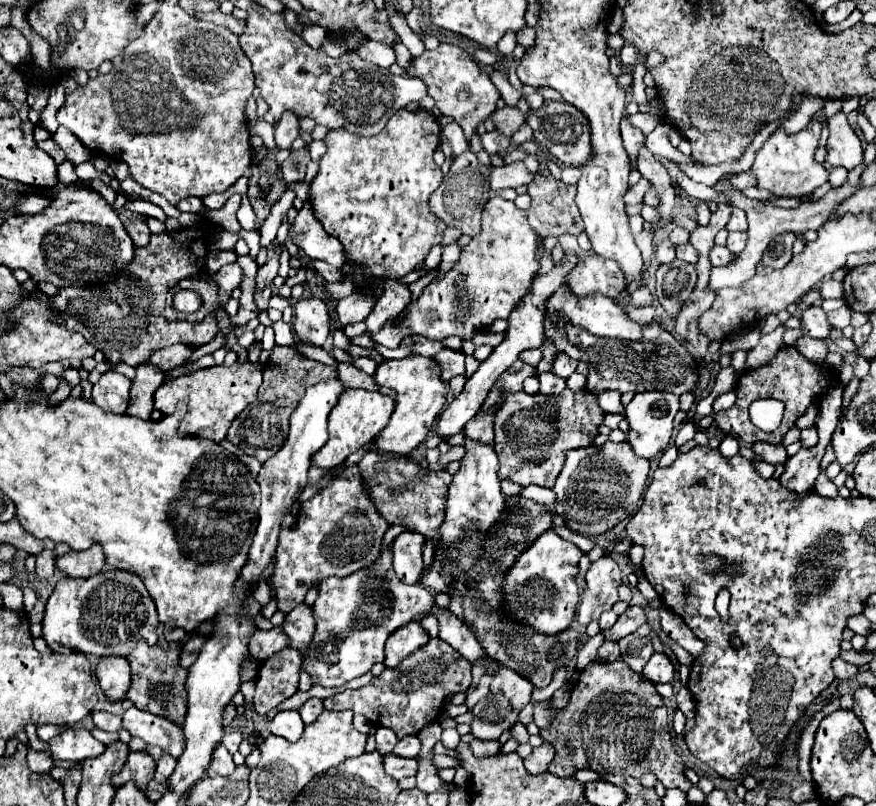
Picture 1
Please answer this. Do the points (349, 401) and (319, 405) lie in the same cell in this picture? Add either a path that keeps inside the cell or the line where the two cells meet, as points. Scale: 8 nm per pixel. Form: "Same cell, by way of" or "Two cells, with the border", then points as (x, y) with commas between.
Two cells, with the border (312, 466), (312, 457), (329, 439), (327, 422), (330, 411), (336, 406), (340, 395), (347, 388)

